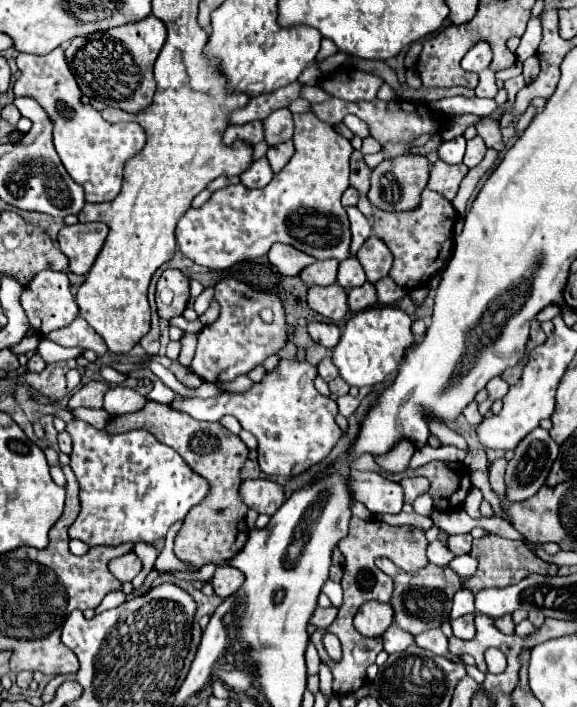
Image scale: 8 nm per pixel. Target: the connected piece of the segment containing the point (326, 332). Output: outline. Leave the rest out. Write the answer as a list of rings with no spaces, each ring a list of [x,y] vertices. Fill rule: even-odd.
[[[310,322],[308,332],[314,342],[318,342],[326,348],[334,348],[340,340],[340,334],[342,334],[336,324],[326,324],[326,322]]]

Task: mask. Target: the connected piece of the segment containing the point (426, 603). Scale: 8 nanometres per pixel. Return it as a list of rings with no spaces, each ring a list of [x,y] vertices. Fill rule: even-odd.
[[[436,564],[424,566],[418,574],[398,574],[394,576],[394,594],[390,600],[390,606],[394,608],[394,620],[396,624],[410,632],[420,634],[428,628],[438,628],[452,610],[452,598],[462,588],[462,582],[458,574],[454,574],[450,568],[440,568]]]

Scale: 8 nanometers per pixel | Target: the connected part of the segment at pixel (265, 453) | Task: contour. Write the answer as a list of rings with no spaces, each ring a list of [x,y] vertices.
[[[280,360],[280,366],[274,372],[268,372],[262,382],[254,384],[248,392],[242,394],[224,394],[218,398],[184,398],[180,394],[176,394],[176,398],[170,402],[170,406],[174,406],[174,410],[186,412],[196,420],[206,420],[206,422],[216,422],[226,414],[232,414],[244,430],[252,432],[258,440],[258,464],[260,470],[266,472],[268,476],[272,474],[280,474],[280,476],[296,476],[302,474],[304,470],[308,470],[310,466],[322,462],[328,452],[332,450],[332,446],[338,442],[338,438],[342,436],[342,430],[336,426],[334,422],[334,414],[338,412],[336,402],[330,400],[328,396],[322,396],[316,388],[314,388],[314,378],[316,378],[316,366],[308,364],[308,362],[300,362],[300,360]]]

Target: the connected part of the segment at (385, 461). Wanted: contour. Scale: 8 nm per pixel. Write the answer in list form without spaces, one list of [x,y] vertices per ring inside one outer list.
[[[402,440],[402,442],[396,444],[386,456],[378,456],[378,458],[376,458],[376,464],[378,464],[382,470],[392,472],[392,474],[404,472],[404,470],[408,470],[408,464],[410,464],[414,452],[416,452],[416,446],[414,446],[412,442],[408,442],[408,440]]]

